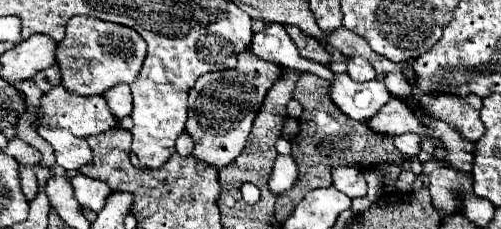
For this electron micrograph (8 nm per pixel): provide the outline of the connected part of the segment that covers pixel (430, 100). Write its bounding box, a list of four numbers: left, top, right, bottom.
[411,83,485,141]

